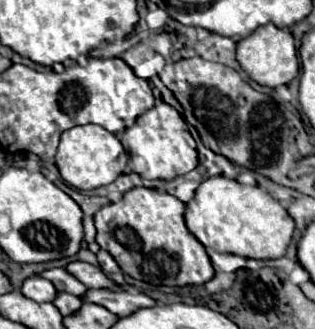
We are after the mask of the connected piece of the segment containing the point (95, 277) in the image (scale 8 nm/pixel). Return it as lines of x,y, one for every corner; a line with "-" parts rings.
75,260
75,262
71,262
71,264
67,266
67,270
69,270
77,280
81,280
87,288
109,288
109,290
113,290
113,292
119,292
119,290
121,290
113,280
109,280
109,278
101,272
101,268
91,266
91,264
87,264
87,262

